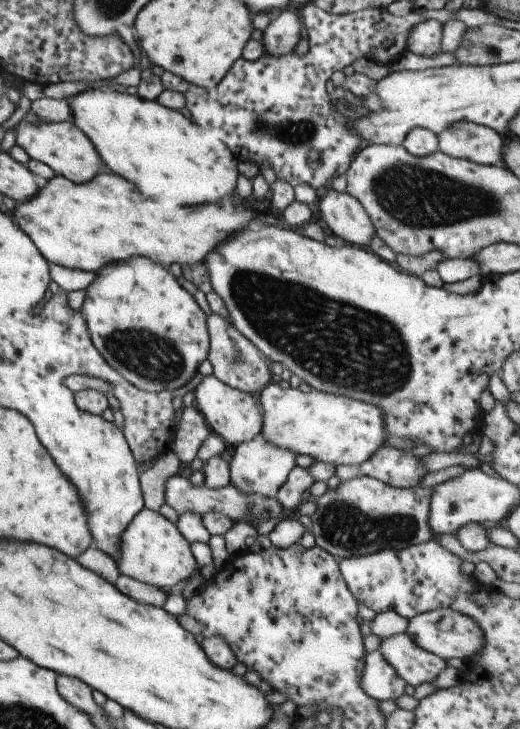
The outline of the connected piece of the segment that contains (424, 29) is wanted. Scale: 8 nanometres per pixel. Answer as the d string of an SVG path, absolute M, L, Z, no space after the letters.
M433 18L423 19L414 24L406 34L405 50L418 54L419 56L428 56L439 58L439 42L441 23Z

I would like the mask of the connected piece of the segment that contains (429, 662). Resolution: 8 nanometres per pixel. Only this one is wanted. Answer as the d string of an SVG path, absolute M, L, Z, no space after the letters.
M404 632L382 639L377 650L413 688L423 682L433 682L447 667L442 658L417 646Z

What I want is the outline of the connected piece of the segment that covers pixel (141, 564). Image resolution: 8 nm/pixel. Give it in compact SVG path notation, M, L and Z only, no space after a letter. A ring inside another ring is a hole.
M145 507L131 519L123 534L123 542L119 544L119 560L115 560L119 574L131 576L158 589L168 590L177 582L187 580L195 568L196 562L191 554L190 545L179 534L177 527L157 511ZM123 558L127 568L123 568Z

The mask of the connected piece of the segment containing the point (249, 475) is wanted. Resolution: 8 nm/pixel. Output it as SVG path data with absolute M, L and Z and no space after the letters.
M253 437L250 441L239 443L230 455L228 463L228 485L240 489L244 493L257 493L266 497L273 497L277 489L284 483L285 477L295 467L294 455L290 450L280 449L266 443L261 437Z

